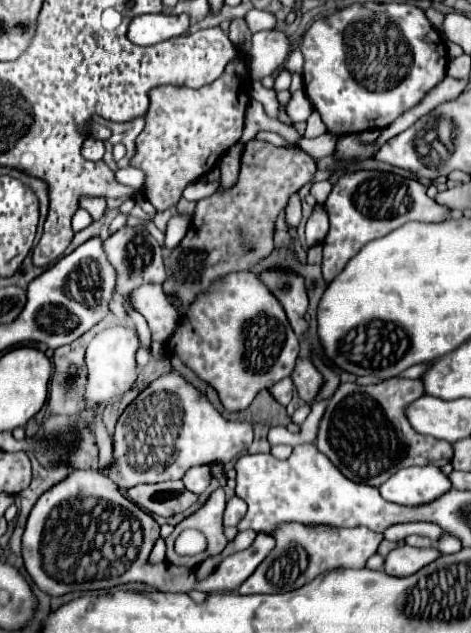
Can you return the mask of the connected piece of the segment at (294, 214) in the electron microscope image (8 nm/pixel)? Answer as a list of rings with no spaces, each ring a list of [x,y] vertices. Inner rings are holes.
[[[294,192],[294,196],[290,196],[286,204],[286,222],[290,226],[298,226],[300,218],[302,218],[302,198],[298,192]]]

